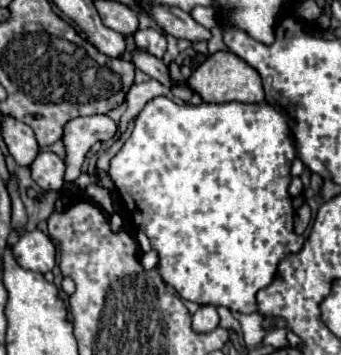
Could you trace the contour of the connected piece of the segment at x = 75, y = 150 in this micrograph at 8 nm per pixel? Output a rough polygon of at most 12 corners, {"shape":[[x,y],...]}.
{"shape":[[84,116],[64,128],[66,182],[80,166],[94,142],[114,136],[108,116]]}

